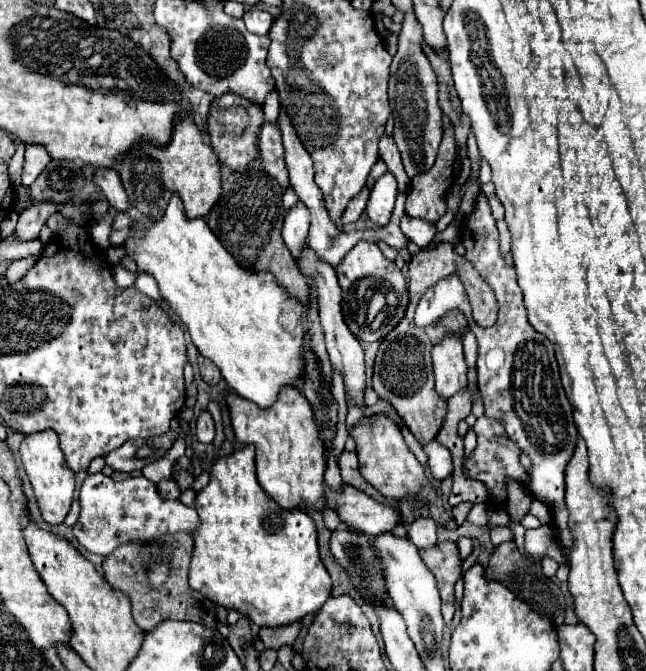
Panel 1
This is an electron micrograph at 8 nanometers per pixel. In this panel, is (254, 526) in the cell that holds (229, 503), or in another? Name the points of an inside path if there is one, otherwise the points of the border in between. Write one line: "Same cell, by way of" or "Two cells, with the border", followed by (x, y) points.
Same cell, by way of (241, 511)

